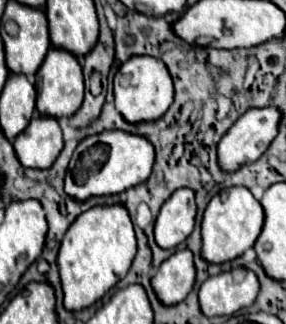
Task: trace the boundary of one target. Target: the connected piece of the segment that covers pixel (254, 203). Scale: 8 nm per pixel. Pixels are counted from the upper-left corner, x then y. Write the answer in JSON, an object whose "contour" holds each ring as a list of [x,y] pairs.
{"contour":[[[229,187],[227,189],[227,201],[221,203],[219,195],[215,195],[201,219],[201,257],[207,263],[227,263],[235,257],[243,255],[249,247],[253,247],[255,239],[261,233],[263,227],[263,207],[261,203],[251,195],[247,187]]]}

